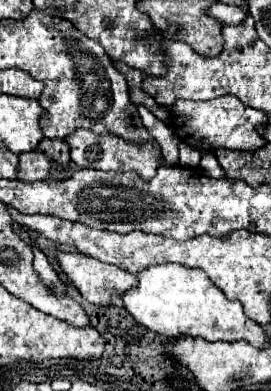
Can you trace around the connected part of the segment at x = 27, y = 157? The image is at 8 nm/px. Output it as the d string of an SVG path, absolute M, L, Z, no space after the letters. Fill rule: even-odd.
M40 149L20 153L18 155L18 180L22 182L35 182L46 179L52 173L52 159Z

